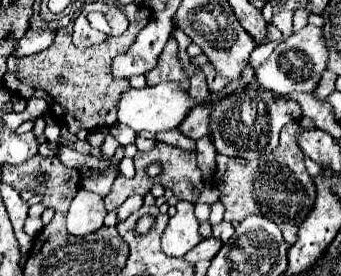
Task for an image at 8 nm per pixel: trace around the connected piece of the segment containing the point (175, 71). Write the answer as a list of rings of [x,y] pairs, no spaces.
[[[169,37],[163,53],[159,55],[157,65],[145,77],[147,77],[147,85],[157,85],[157,83],[163,83],[163,81],[177,81],[177,83],[181,83],[183,89],[189,89],[189,79],[183,73],[181,63],[177,59],[175,37]]]

